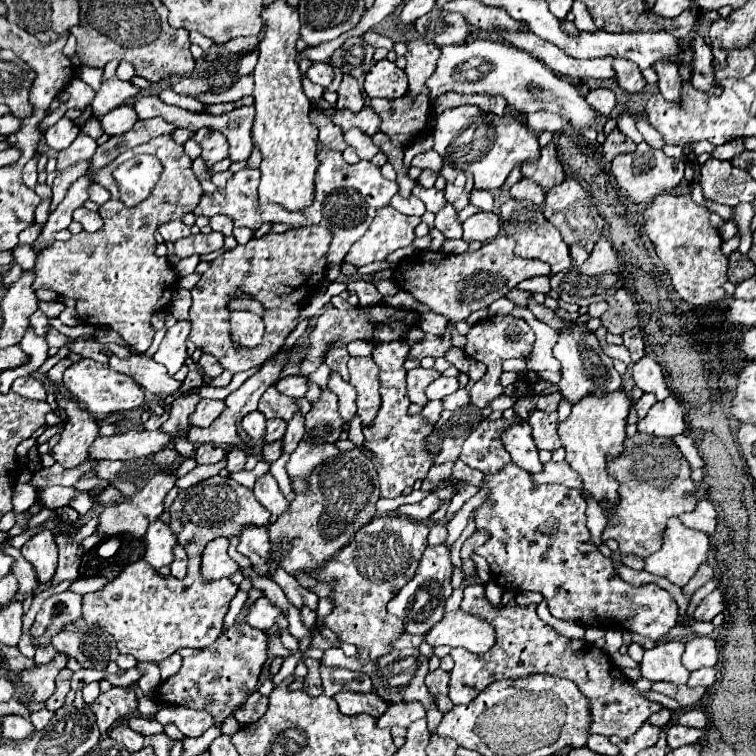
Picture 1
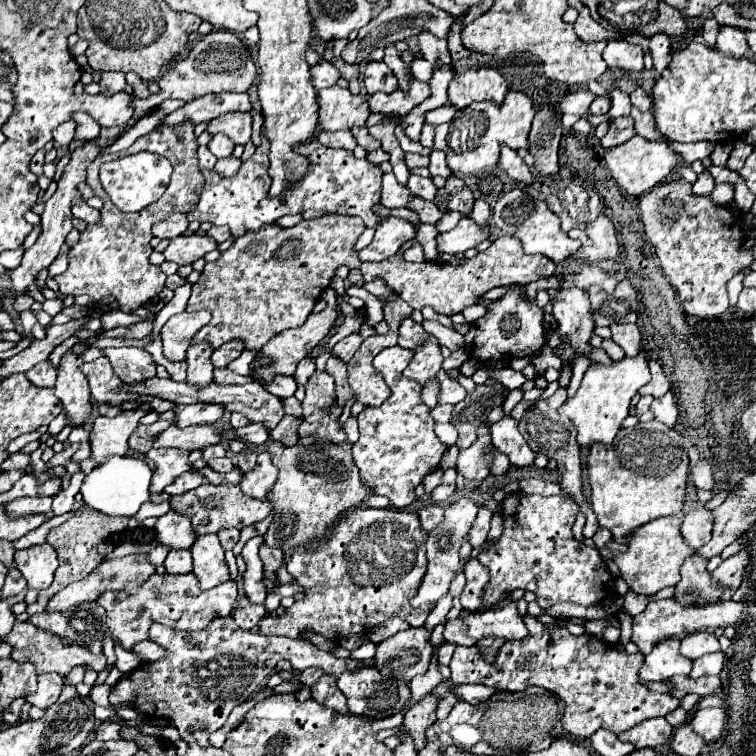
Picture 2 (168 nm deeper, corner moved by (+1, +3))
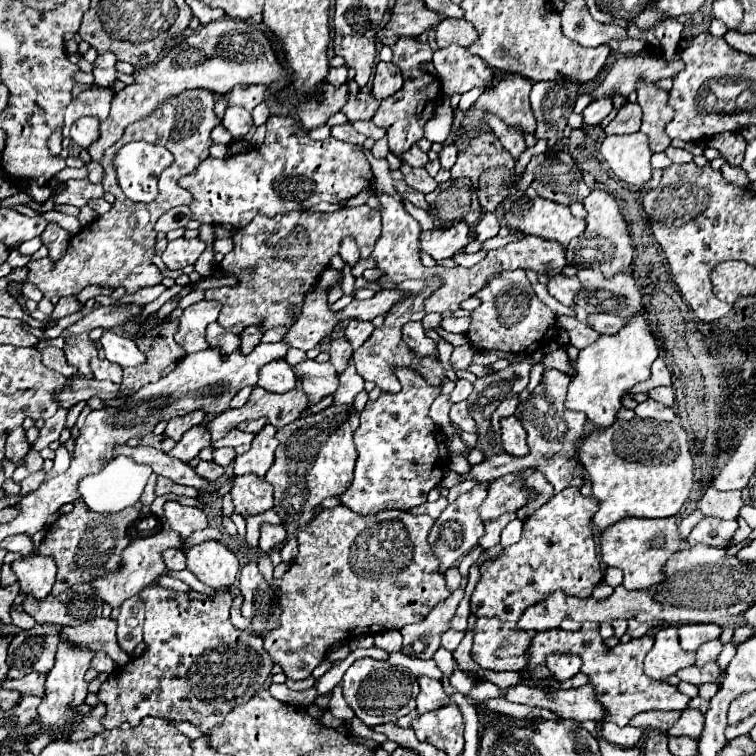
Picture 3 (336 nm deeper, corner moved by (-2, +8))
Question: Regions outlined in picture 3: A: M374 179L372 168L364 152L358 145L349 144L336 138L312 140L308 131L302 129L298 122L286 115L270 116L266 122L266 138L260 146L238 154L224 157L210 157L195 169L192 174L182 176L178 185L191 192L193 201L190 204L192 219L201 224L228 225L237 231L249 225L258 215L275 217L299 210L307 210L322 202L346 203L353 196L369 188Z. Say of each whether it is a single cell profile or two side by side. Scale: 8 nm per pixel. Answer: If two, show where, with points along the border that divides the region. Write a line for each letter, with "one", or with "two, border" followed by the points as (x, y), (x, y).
A: one

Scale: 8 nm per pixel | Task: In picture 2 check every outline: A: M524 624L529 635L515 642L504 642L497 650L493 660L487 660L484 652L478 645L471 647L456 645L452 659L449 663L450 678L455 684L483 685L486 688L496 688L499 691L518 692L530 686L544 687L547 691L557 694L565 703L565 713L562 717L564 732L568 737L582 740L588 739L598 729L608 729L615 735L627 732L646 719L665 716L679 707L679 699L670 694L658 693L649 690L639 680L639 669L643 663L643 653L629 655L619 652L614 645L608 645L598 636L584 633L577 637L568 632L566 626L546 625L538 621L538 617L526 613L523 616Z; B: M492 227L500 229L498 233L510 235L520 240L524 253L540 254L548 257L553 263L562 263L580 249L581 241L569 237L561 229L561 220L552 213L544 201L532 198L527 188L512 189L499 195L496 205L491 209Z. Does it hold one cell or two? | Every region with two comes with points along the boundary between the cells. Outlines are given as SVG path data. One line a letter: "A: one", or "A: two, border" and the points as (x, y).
A: one
B: one

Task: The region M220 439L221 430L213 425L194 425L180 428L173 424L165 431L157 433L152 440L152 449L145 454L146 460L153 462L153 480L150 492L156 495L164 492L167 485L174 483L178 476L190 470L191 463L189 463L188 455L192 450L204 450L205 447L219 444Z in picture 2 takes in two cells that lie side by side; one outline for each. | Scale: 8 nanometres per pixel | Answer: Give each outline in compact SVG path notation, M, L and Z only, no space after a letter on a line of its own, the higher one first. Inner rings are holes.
M173 424L153 437L152 448L176 448L191 452L219 444L220 439L221 430L213 425L194 425L180 428Z
M176 448L150 449L145 454L146 460L153 462L153 480L150 492L158 495L164 492L167 485L174 483L182 473L190 470L189 451Z

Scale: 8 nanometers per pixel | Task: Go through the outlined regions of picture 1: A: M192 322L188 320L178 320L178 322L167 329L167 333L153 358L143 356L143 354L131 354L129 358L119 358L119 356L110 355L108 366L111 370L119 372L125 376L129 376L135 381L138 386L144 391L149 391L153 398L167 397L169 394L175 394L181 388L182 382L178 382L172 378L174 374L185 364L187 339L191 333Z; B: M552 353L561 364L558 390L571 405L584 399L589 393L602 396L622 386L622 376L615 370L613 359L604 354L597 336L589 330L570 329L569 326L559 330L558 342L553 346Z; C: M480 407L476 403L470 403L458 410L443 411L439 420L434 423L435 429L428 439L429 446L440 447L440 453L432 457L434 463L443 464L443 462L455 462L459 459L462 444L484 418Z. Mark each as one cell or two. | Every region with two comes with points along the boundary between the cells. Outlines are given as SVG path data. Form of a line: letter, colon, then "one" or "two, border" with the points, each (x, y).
A: two, border (151, 359), (161, 364), (166, 372), (172, 376)
B: one
C: one

